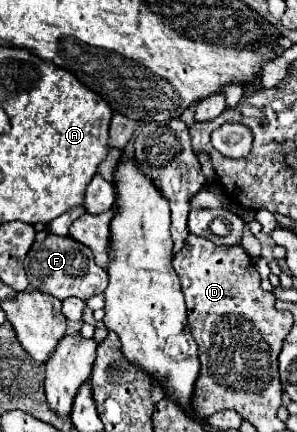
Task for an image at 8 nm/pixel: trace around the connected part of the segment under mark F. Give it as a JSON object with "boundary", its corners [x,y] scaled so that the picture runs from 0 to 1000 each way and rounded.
{"boundary":[[[162,542],[141,565],[108,565],[94,593],[81,597],[81,620],[88,620],[108,667],[162,676],[162,681],[189,685],[195,694],[222,694],[236,685],[296,694],[303,685],[350,676],[350,667],[364,657],[364,634],[357,634],[357,625],[343,625],[316,611],[316,593],[310,593],[303,574],[276,569],[269,560],[242,556],[236,546],[209,551],[209,546]]]}

